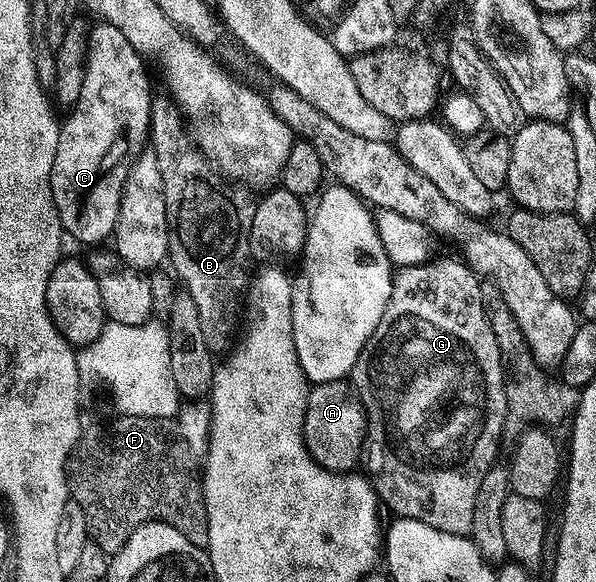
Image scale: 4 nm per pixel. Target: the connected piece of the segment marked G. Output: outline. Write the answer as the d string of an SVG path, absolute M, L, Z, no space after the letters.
M431 258L423 264L398 268L394 272L392 294L388 298L388 306L384 306L384 314L372 330L364 350L360 350L360 358L356 358L354 369L349 379L352 387L362 402L366 412L366 439L364 444L364 468L369 473L368 479L374 485L374 493L379 501L386 504L395 513L395 517L404 520L415 520L432 526L435 532L465 536L472 530L472 510L476 506L476 494L480 490L480 481L490 468L495 467L498 456L498 439L502 436L502 427L507 427L506 414L506 378L500 346L496 342L496 334L492 334L492 326L486 317L486 304L482 301L482 285L473 268L461 259L437 260Z

